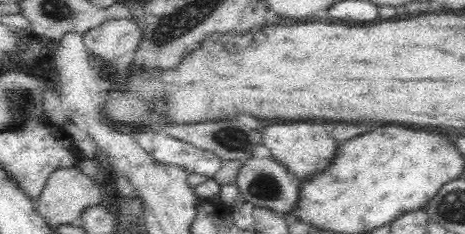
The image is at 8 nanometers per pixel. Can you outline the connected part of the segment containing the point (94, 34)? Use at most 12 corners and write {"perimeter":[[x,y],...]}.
{"perimeter":[[111,19],[83,34],[101,62],[135,52],[133,19]]}

